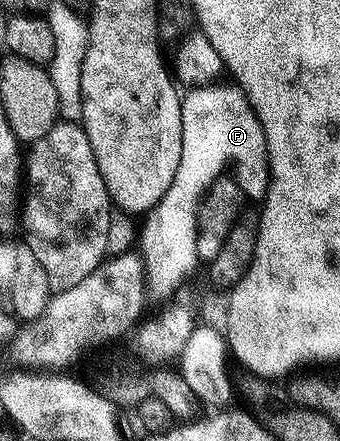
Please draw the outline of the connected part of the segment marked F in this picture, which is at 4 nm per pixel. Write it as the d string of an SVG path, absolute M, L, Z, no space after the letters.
M222 82L191 86L182 93L181 99L181 162L177 166L177 174L173 182L169 182L169 190L161 194L161 202L146 213L144 224L138 233L137 242L141 247L143 268L147 272L147 295L153 301L167 302L180 291L183 279L200 263L197 254L197 218L199 204L211 188L212 182L218 180L229 169L230 175L241 186L244 197L248 201L262 202L267 199L267 187L271 181L271 171L267 161L267 139L263 133L257 114L251 109L246 96L234 87L227 87Z

